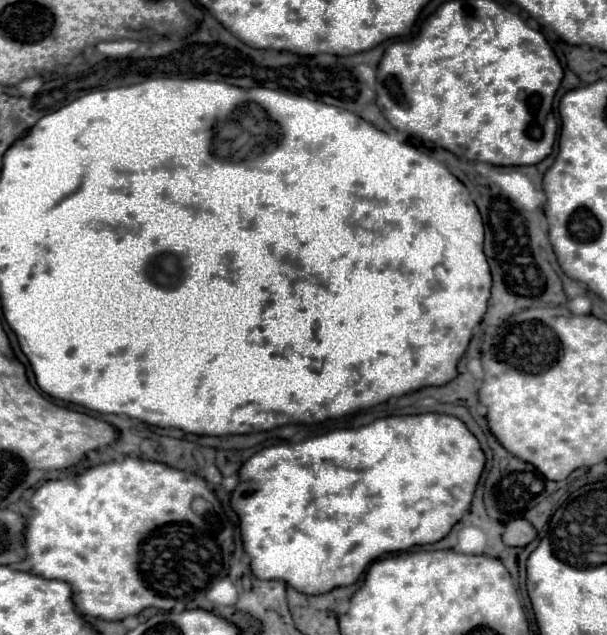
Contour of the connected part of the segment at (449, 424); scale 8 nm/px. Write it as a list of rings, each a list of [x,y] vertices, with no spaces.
[[[440,413],[384,417],[358,429],[338,429],[332,433],[310,437],[302,443],[284,443],[284,445],[262,449],[242,465],[240,485],[232,491],[232,509],[240,517],[244,551],[254,563],[252,573],[258,579],[282,579],[288,585],[292,585],[296,591],[306,593],[306,595],[322,595],[336,587],[352,585],[360,579],[366,567],[374,563],[378,557],[382,557],[384,553],[406,551],[414,545],[428,545],[428,543],[436,543],[444,539],[452,531],[452,527],[470,511],[470,503],[472,503],[476,485],[480,481],[480,475],[484,471],[484,465],[486,465],[486,455],[480,449],[478,439],[468,431],[468,427],[458,417],[440,415]]]

